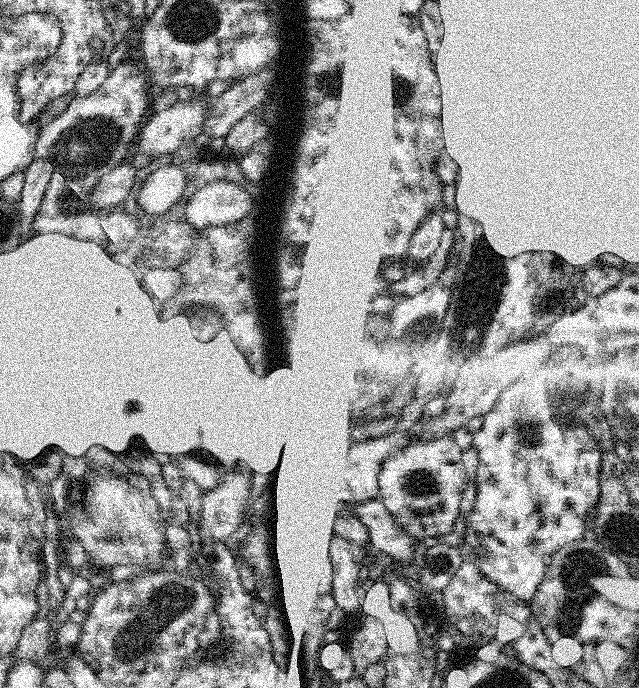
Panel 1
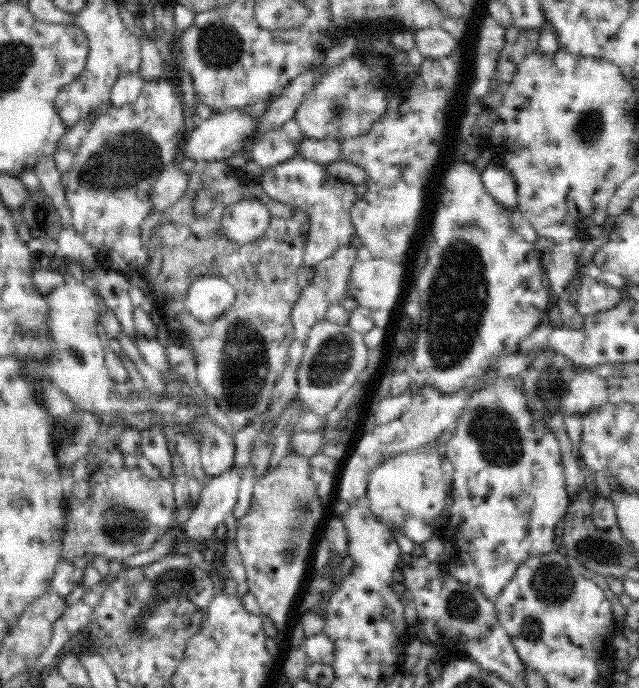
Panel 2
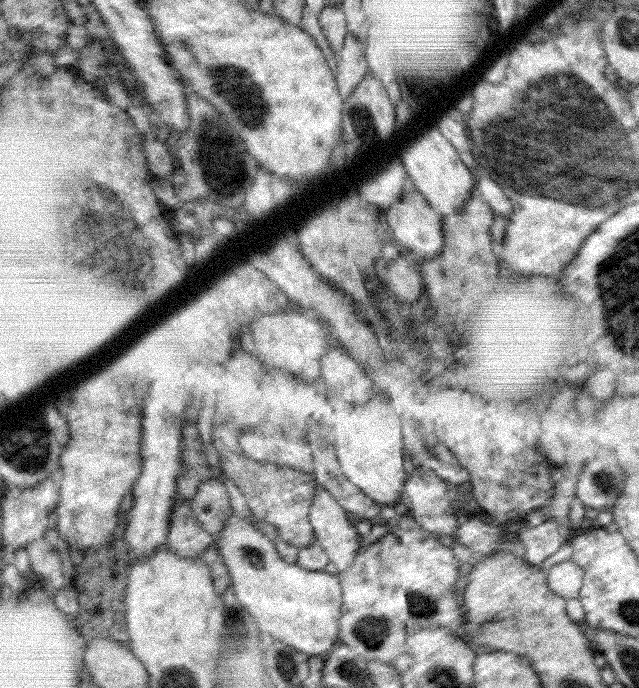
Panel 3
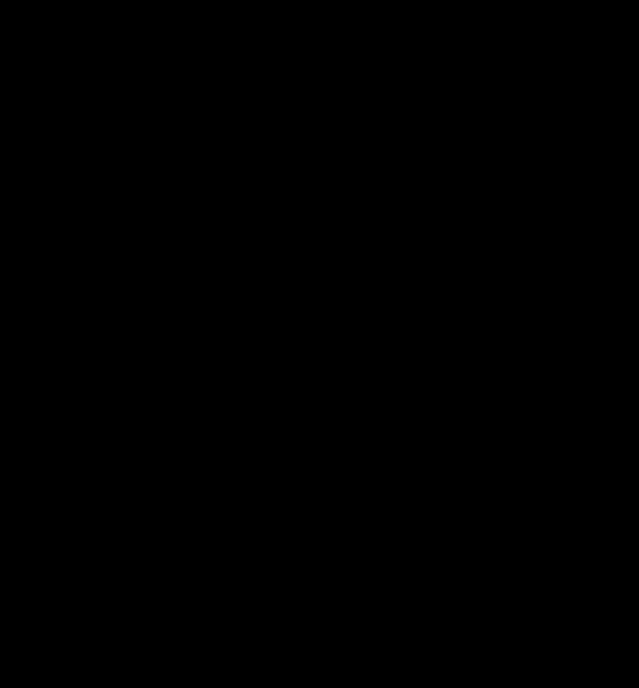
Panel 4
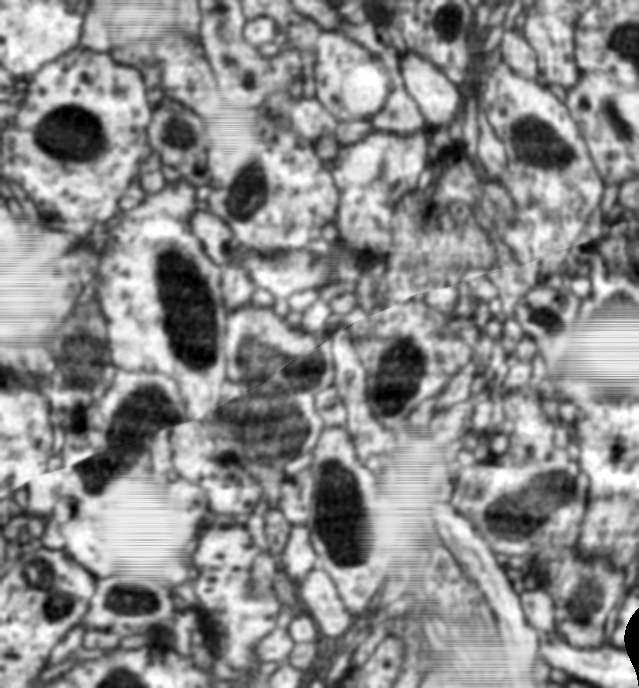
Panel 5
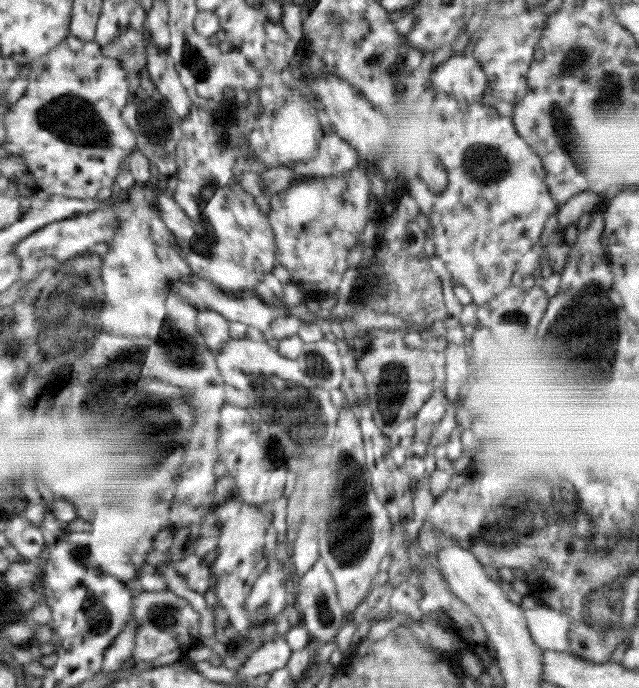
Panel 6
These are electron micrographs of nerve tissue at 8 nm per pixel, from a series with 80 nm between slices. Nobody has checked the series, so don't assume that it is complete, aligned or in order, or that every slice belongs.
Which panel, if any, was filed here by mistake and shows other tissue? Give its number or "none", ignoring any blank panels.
3

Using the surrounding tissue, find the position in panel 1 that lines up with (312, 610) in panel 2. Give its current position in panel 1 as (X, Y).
(370, 636)

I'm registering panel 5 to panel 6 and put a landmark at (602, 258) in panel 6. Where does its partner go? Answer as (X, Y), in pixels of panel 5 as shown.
(627, 263)

